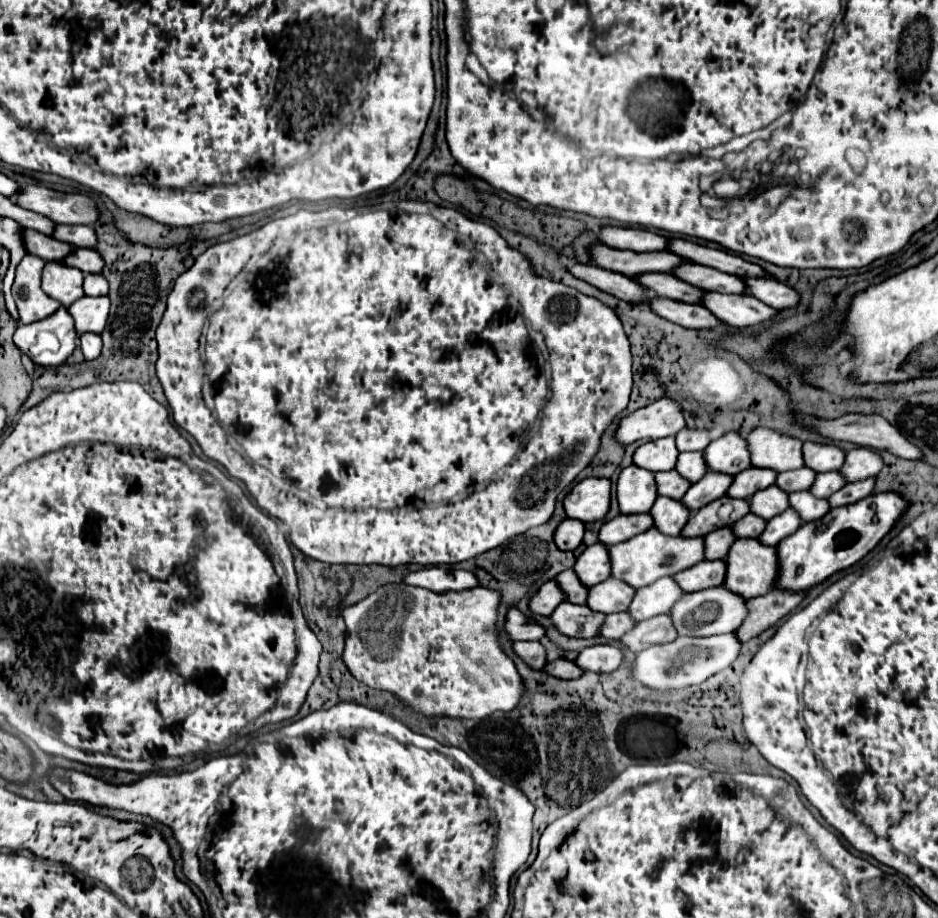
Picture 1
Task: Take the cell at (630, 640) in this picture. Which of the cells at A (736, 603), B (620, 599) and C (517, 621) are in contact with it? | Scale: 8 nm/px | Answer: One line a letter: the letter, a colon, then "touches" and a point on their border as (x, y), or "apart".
A: touches (673, 624)
B: apart
C: apart

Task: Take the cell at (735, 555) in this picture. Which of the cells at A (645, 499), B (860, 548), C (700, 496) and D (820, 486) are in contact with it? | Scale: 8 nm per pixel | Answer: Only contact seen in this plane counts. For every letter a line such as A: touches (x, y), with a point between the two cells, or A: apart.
A: apart
B: touches (778, 566)
C: apart
D: apart

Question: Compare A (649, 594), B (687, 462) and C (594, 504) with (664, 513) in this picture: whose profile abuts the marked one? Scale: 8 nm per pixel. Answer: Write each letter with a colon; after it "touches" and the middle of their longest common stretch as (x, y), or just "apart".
A: apart
B: apart
C: apart

